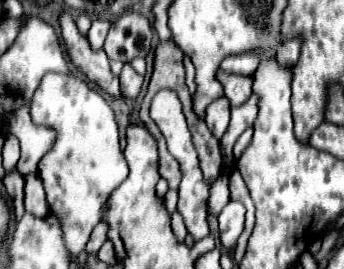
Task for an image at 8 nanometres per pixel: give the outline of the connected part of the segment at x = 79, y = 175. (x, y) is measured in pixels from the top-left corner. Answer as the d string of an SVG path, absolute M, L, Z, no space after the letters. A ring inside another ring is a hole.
M47 73L35 89L31 103L35 125L57 129L53 149L39 161L39 175L47 193L49 209L63 221L65 241L71 253L85 249L93 227L101 221L103 205L111 191L127 177L127 161L119 149L119 133L111 107L81 77Z

